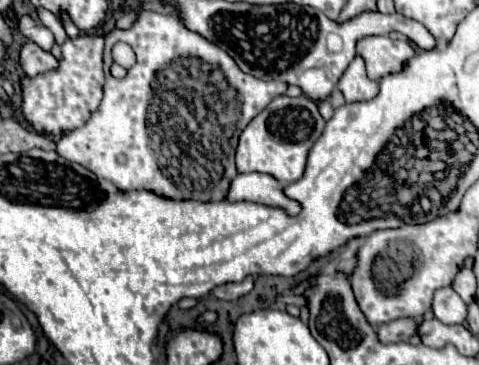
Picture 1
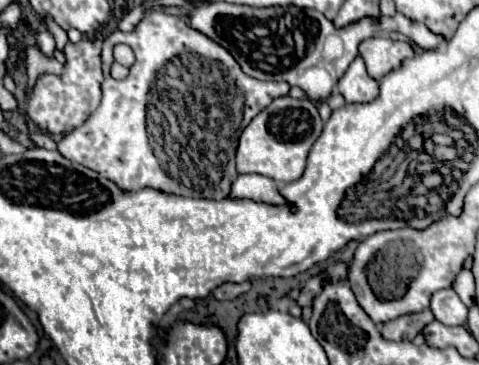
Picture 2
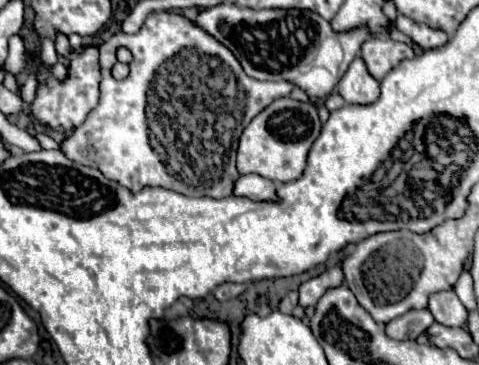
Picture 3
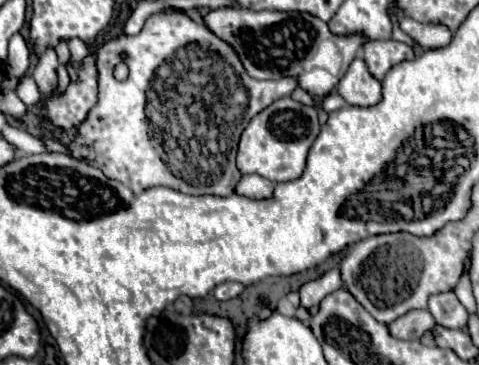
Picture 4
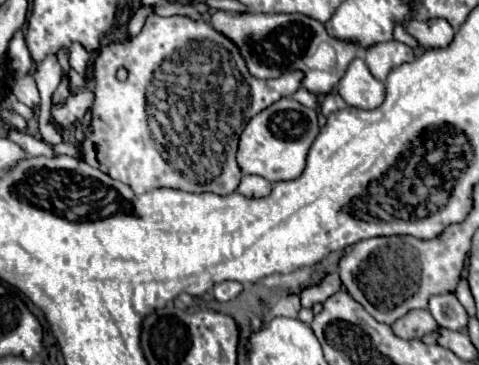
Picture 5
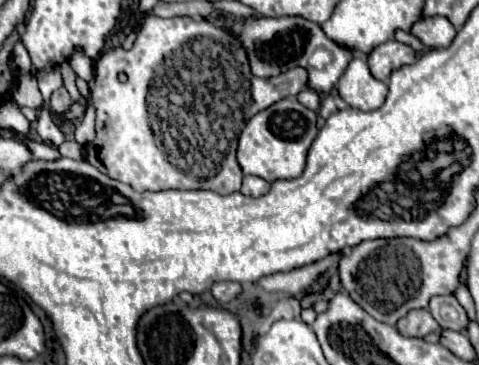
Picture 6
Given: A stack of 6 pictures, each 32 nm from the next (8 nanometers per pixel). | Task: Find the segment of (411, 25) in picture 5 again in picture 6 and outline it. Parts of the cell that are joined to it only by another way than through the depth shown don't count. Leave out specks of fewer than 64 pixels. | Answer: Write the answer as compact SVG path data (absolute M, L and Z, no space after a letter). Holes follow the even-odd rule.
M434 16L434 18L424 18L414 22L410 28L410 34L418 36L418 40L426 48L444 48L454 40L456 30L442 16Z

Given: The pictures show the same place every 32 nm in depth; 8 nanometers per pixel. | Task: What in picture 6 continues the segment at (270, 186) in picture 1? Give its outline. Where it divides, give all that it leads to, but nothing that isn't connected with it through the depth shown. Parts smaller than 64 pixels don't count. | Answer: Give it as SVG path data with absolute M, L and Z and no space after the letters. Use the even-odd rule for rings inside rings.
M244 176L242 188L240 188L240 192L244 196L254 196L254 198L264 196L268 190L270 190L270 182L266 182L266 180L258 178L258 176Z

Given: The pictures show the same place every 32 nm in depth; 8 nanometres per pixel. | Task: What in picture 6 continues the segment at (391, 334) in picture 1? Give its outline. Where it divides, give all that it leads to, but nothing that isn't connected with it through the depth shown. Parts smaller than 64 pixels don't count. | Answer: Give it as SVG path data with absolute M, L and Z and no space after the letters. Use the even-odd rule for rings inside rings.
M412 310L408 312L408 316L396 322L396 330L408 338L424 338L426 334L436 332L438 328L440 326L436 324L436 320L428 310Z

